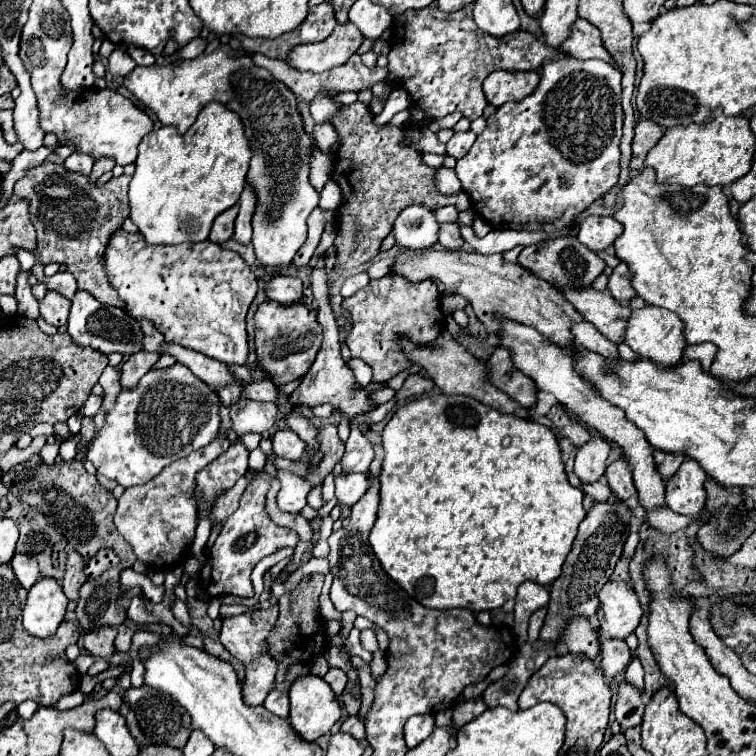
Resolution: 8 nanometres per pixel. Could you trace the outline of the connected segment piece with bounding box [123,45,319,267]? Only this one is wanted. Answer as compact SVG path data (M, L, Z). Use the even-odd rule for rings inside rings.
M219 45L213 53L203 53L195 59L181 61L181 65L167 65L167 67L135 67L129 75L125 75L123 85L139 99L143 101L163 125L173 125L179 133L185 133L197 119L197 113L211 101L219 101L229 105L231 109L237 109L249 139L249 147L253 151L249 173L247 173L247 185L251 185L257 207L251 219L253 225L253 247L255 257L265 267L281 267L289 265L299 251L299 247L307 239L307 217L311 211L319 205L319 191L309 183L311 173L311 157L315 149L315 139L305 131L301 113L297 111L297 97L291 93L287 85L277 81L269 71L259 69L251 63L247 55L235 55L235 51L229 45Z

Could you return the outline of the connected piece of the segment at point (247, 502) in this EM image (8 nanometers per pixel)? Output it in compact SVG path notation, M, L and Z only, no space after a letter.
M257 479L253 483L247 485L245 493L241 495L239 501L239 509L227 519L227 523L223 525L209 561L203 565L201 569L201 579L205 585L205 591L211 597L219 597L219 595L239 595L239 597L253 597L253 583L251 583L251 571L253 567L267 555L275 553L277 549L283 547L295 547L299 541L299 535L293 529L287 527L279 527L275 525L269 515L265 513L265 493L267 493L269 485L263 479Z

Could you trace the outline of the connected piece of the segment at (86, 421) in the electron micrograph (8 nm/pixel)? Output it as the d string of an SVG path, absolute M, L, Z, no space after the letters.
M84 416L82 418L81 433L79 433L79 435L81 435L81 441L79 441L79 445L77 445L77 452L83 447L85 441L89 441L89 439L93 437L93 433L95 432L96 427L93 418Z

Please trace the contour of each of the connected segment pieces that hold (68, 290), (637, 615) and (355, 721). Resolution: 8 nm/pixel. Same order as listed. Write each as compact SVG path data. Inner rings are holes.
M68 271L57 272L51 277L45 276L41 279L42 281L46 284L48 290L54 290L68 300L71 300L77 291L76 280Z
M623 581L607 583L599 593L601 631L615 639L625 639L641 621L641 605L631 587Z
M349 717L347 721L343 721L341 731L343 731L343 733L349 733L349 735L353 735L353 737L357 737L357 741L365 739L365 723L363 723L359 717Z

